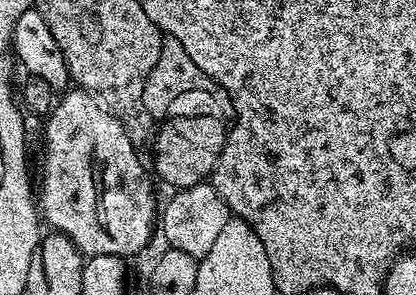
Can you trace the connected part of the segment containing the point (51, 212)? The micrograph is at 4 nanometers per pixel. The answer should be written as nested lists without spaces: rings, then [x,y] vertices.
[[[74,87],[74,88],[71,88],[69,91],[63,92],[61,94],[61,96],[59,96],[57,98],[54,108],[50,110],[48,116],[45,118],[45,121],[44,121],[44,136],[45,135],[46,135],[46,166],[44,166],[42,169],[42,190],[40,190],[40,191],[37,190],[37,193],[36,193],[36,204],[40,210],[41,220],[43,222],[45,222],[45,224],[47,221],[47,223],[50,224],[49,228],[51,230],[60,231],[68,239],[72,239],[72,243],[87,258],[94,257],[94,256],[112,255],[112,256],[118,256],[123,259],[130,259],[130,256],[132,256],[133,253],[140,252],[141,249],[144,248],[145,245],[149,243],[150,236],[152,236],[153,233],[156,233],[156,209],[155,209],[155,213],[154,213],[154,189],[152,186],[150,186],[151,174],[148,172],[148,169],[147,169],[148,174],[146,174],[146,169],[144,166],[142,166],[142,161],[140,158],[138,158],[137,151],[134,150],[134,148],[136,148],[135,142],[132,140],[130,134],[127,133],[125,125],[123,125],[122,122],[119,121],[118,118],[115,117],[114,114],[111,113],[110,110],[106,108],[106,106],[101,105],[101,103],[98,102],[98,100],[96,98],[94,98],[93,93],[87,93],[85,89],[80,89],[80,88]]]

